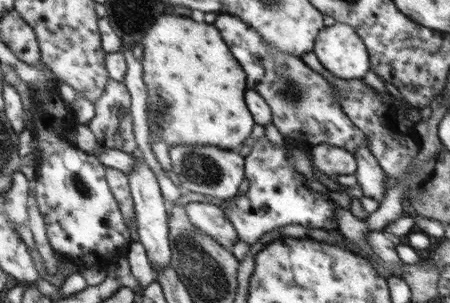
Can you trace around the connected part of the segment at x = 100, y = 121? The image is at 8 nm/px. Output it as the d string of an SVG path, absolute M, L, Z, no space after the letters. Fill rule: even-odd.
M109 79L94 108L95 117L87 126L103 147L128 154L138 150L132 130L131 96L124 83Z

